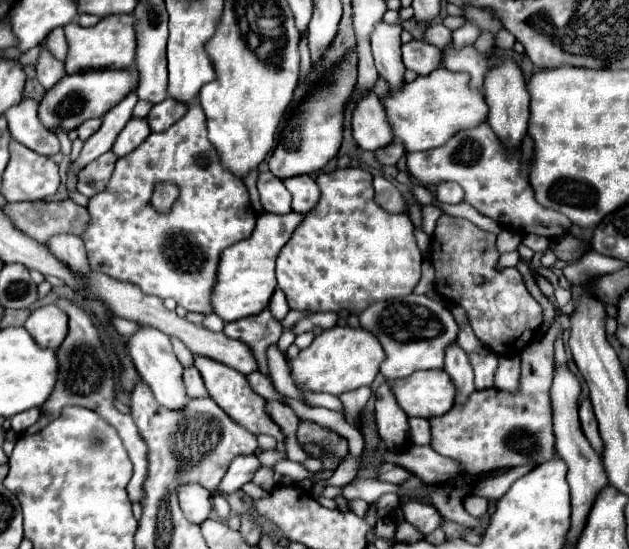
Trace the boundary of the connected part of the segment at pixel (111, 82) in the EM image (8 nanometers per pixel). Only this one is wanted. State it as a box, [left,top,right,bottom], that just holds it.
[40,68,140,130]

